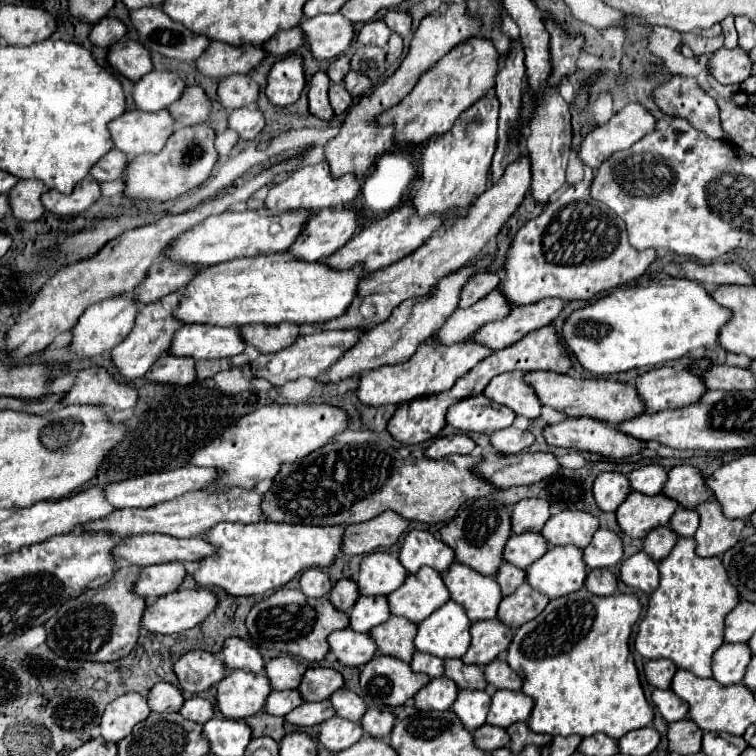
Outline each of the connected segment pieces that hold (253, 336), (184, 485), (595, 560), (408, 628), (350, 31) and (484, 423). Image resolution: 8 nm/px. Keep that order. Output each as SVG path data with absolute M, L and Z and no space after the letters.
M278 323L278 325L252 325L240 327L240 337L246 345L256 347L260 353L276 353L288 347L292 339L296 339L300 327L294 323Z
M186 465L186 467L180 467L176 471L148 473L148 475L142 475L142 477L108 483L108 485L104 485L104 495L106 495L108 503L112 507L116 507L116 509L124 509L124 507L152 507L156 503L176 499L176 497L180 497L180 495L184 495L188 491L200 491L204 487L210 487L216 481L216 477L218 477L216 469Z
M598 529L592 543L584 549L584 561L590 569L614 567L624 555L622 539L610 529Z
M392 615L386 623L382 623L380 627L374 627L370 635L376 641L378 651L382 655L392 655L392 657L398 657L410 663L416 651L414 649L416 631L418 631L416 623Z
M340 13L316 15L300 23L316 59L334 59L346 51L354 39L354 23Z
M484 395L462 399L460 403L452 405L446 413L446 423L460 431L480 431L480 433L492 433L498 429L506 429L514 421L514 411L508 411L508 407L500 407L498 403L492 403Z

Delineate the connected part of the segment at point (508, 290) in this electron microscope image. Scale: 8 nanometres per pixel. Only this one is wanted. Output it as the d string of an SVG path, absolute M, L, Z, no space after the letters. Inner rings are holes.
M588 169L580 183L568 187L538 217L518 229L506 251L506 275L498 283L498 291L508 305L528 305L546 297L590 301L638 279L656 259L654 249L634 249L628 243L626 225L618 223L622 219L604 203L590 197L592 179L592 169Z

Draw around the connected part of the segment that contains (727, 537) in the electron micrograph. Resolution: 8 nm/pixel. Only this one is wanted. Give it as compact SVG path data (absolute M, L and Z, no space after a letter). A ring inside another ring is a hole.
M706 501L696 507L700 513L700 527L694 535L698 549L696 553L702 557L722 555L730 547L734 547L746 527L742 519L728 519L722 513L718 501Z

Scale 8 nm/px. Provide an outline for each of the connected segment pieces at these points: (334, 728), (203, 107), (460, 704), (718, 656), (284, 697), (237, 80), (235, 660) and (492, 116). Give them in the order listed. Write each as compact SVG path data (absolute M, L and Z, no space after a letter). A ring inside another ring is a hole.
M334 715L332 719L320 725L320 745L328 747L334 753L352 747L362 735L364 735L364 729L358 721L354 723L338 715Z
M196 85L196 87L188 87L184 91L182 99L172 103L168 107L168 111L174 115L178 127L182 127L182 125L196 125L196 123L208 121L210 111L212 111L212 101L204 93L204 89Z
M476 689L460 691L452 707L452 711L460 715L460 719L470 731L476 731L480 725L486 723L488 709L490 709L490 695L486 691L476 691Z
M724 643L714 653L714 661L712 661L714 679L722 685L742 683L750 659L752 659L752 651L748 643Z
M294 689L294 691L272 691L272 695L268 697L268 703L266 703L266 711L270 713L270 715L280 715L280 717L284 717L284 715L288 715L294 707L298 707L298 705L302 705L304 701L302 701L302 697L300 697L300 693Z
M230 75L218 85L218 99L230 111L256 103L258 93L260 85L250 75Z
M240 637L226 639L222 655L224 655L224 663L228 669L244 669L244 671L252 671L252 673L264 671L264 659L262 659L260 651L252 643L248 643Z
M486 95L462 113L448 133L438 137L434 135L426 143L420 161L420 187L412 197L412 205L420 217L444 215L448 211L454 211L452 221L458 217L466 217L472 201L486 191L490 163L498 139L498 107L498 99Z

